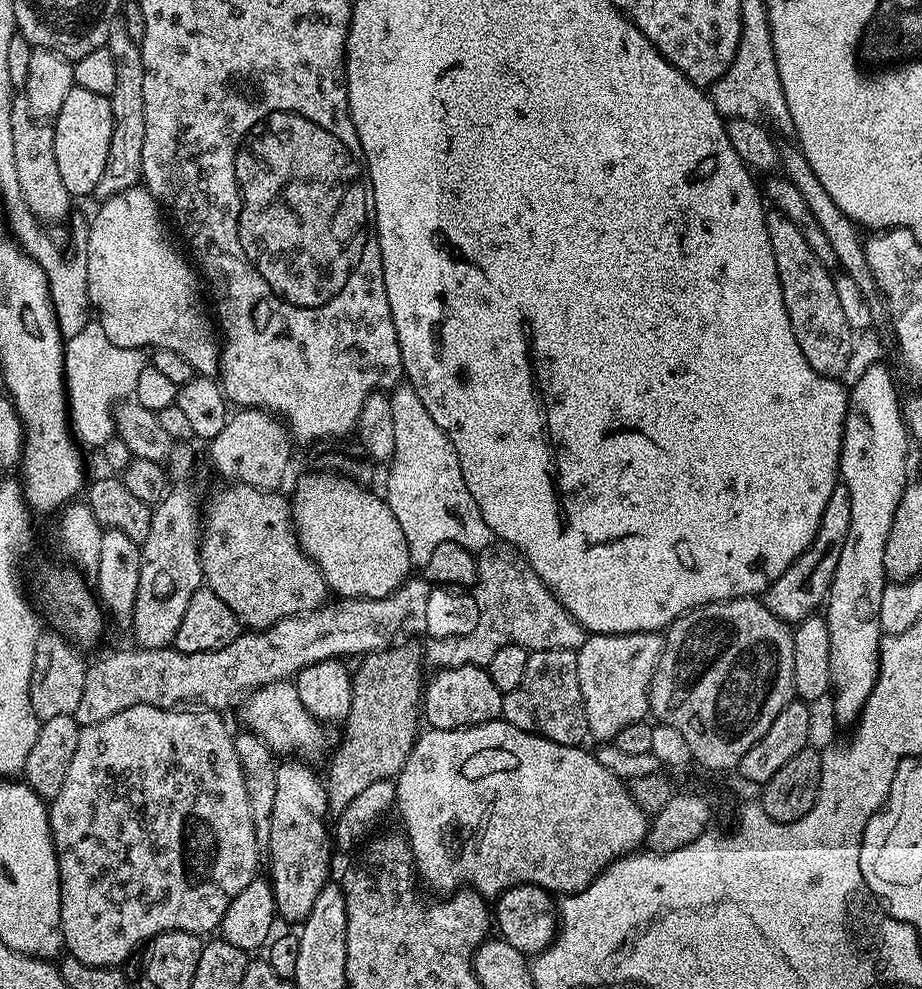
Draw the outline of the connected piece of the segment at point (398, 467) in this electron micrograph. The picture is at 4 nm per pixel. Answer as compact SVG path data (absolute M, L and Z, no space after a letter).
M397 386L391 389L390 395L390 410L394 410L394 452L387 465L386 499L390 510L394 510L394 518L398 518L398 526L402 526L402 534L406 534L413 569L423 569L430 553L442 546L442 542L458 542L458 546L478 554L494 543L494 537L490 526L486 526L486 518L482 518L482 510L478 510L478 502L474 502L470 490L466 490L466 478L462 478L462 466L450 438L436 425L434 418L430 418L426 406L422 406L422 398L418 398L411 386Z

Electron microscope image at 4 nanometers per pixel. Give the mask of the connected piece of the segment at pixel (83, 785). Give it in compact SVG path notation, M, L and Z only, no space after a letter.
M143 704L142 706L130 706L130 710L122 710L118 714L110 714L110 718L106 718L102 722L94 722L81 727L78 734L78 746L74 749L74 758L70 758L70 770L66 770L66 782L62 782L62 790L58 790L56 799L51 801L48 813L48 821L52 827L52 845L56 848L56 861L60 871L60 929L64 935L64 948L67 955L78 958L78 962L86 962L90 966L98 966L99 968L114 968L123 965L122 962L128 955L131 957L143 945L144 941L152 939L153 936L157 936L160 932L215 933L220 927L222 914L226 912L226 906L230 906L230 902L234 902L234 898L238 898L238 893L245 886L250 886L252 880L257 879L256 851L258 851L258 845L256 843L254 824L250 818L250 804L246 802L246 782L242 778L240 759L234 750L233 733L231 731L228 732L228 728L224 725L224 720L220 716L223 715L217 714L212 710L173 710Z

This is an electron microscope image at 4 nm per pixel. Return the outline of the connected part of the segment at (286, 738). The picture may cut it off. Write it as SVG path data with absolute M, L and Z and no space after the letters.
M291 679L275 680L263 684L260 688L247 693L244 705L240 708L240 720L245 729L253 732L274 753L284 758L308 758L311 752L316 752L324 744L324 732L321 721L311 716L302 706L298 698L298 690Z

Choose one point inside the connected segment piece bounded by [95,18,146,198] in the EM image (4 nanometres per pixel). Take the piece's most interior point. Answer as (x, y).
(123, 165)

